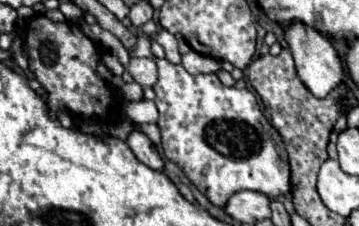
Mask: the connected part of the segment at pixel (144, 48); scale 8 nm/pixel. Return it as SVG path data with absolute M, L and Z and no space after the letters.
M136 34L136 48L128 48L130 56L146 56L146 58L154 58L150 52L150 36L146 34Z

